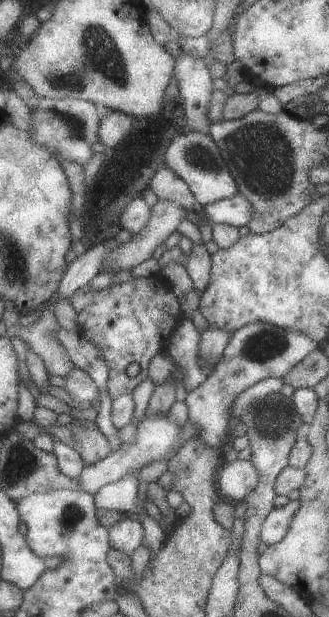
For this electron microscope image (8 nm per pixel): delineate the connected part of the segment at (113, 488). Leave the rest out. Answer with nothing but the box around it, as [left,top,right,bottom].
[94,470,139,516]

